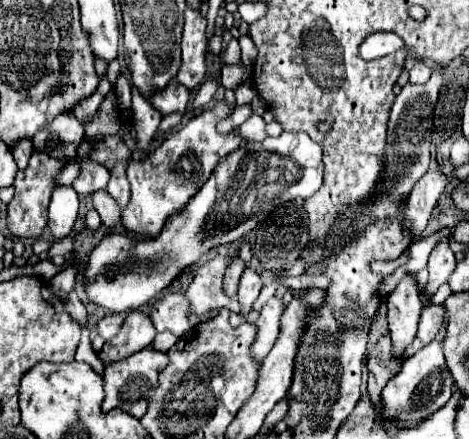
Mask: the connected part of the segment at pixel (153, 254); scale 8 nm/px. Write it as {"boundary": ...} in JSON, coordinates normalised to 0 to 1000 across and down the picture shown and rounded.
{"boundary":[[[603,301],[591,314],[565,314],[561,323],[535,323],[522,337],[497,342],[497,351],[471,360],[463,387],[454,387],[437,424],[399,460],[394,478],[360,492],[335,542],[284,547],[275,533],[245,528],[198,565],[177,615],[190,688],[249,715],[271,715],[318,692],[330,670],[360,656],[437,574],[514,547],[586,469],[633,451],[655,456],[676,437],[684,415],[684,333],[650,301]]]}

